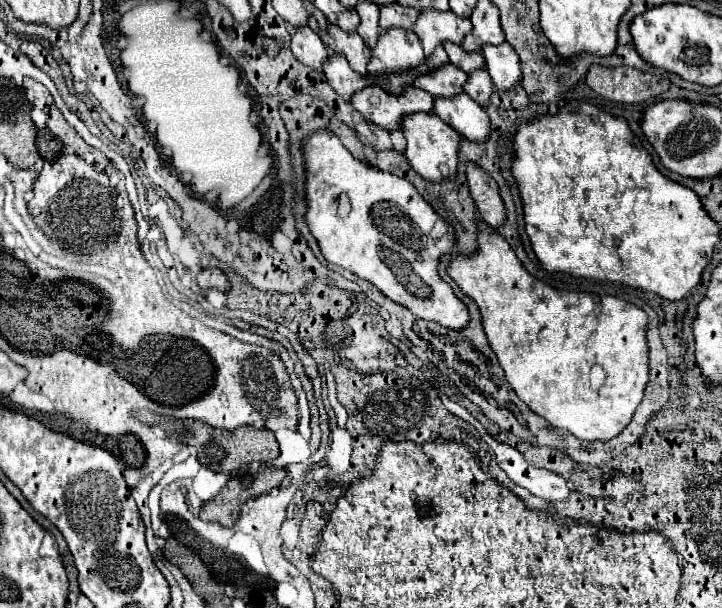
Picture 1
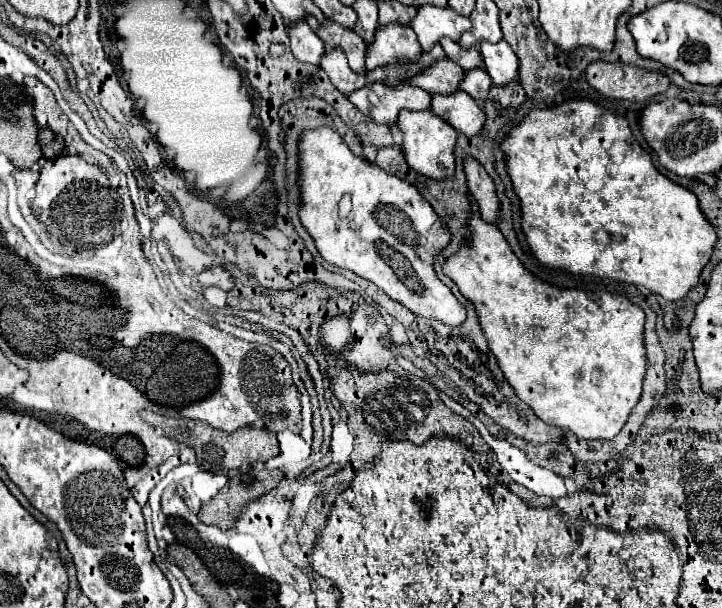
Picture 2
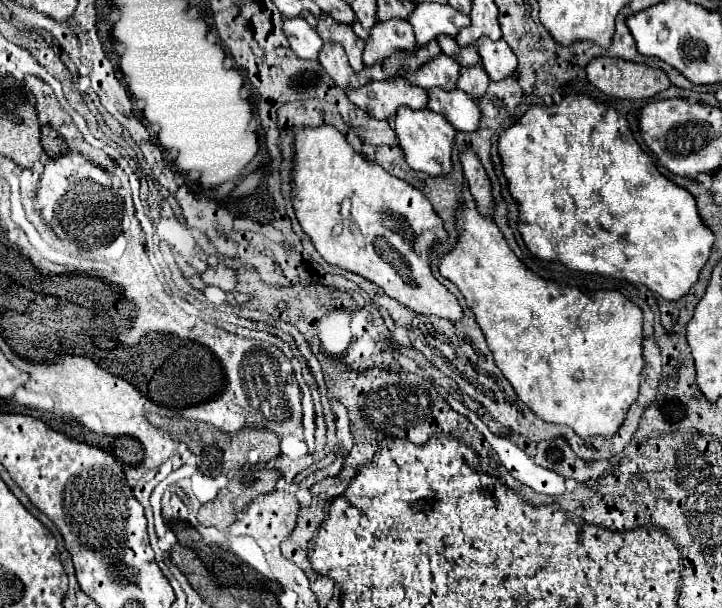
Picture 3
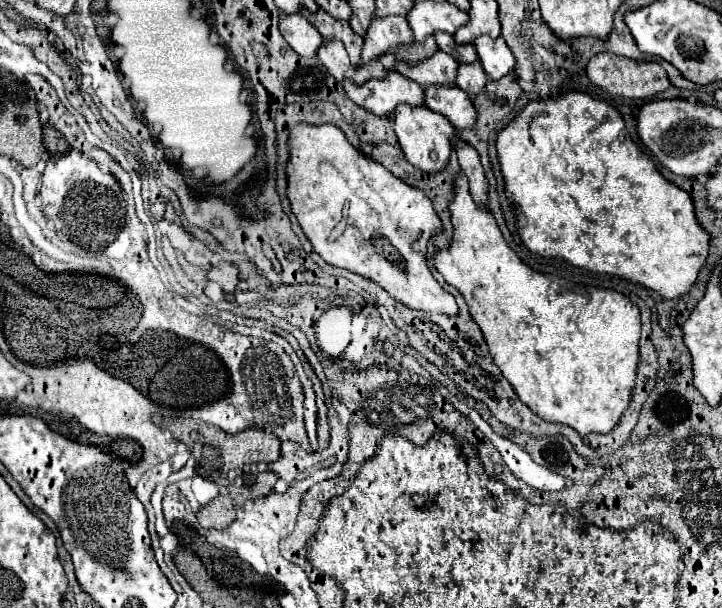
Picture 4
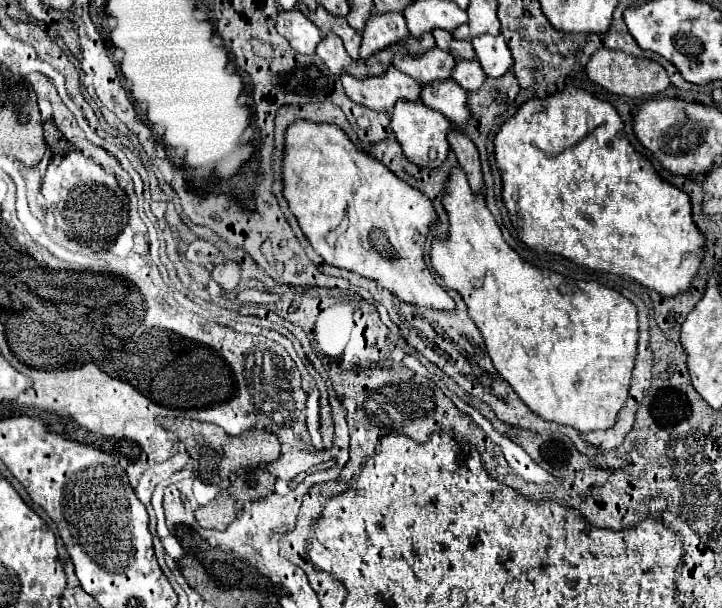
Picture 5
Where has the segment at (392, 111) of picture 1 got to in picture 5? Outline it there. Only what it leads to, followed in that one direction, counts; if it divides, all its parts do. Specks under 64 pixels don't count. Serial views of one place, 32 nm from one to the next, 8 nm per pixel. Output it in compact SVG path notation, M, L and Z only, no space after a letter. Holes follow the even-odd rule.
M388 66L382 76L368 76L364 80L358 80L350 74L340 74L340 80L350 100L372 110L388 112L402 98L412 102L420 100L420 84L416 84L416 80L394 66Z

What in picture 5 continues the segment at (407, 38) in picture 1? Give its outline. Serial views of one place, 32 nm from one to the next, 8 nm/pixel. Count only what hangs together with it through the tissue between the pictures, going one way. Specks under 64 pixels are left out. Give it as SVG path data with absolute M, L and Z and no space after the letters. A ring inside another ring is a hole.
M386 12L386 14L372 14L362 32L362 44L360 44L360 58L372 56L376 50L382 50L384 46L398 42L406 38L410 32L404 24L404 16L400 12Z

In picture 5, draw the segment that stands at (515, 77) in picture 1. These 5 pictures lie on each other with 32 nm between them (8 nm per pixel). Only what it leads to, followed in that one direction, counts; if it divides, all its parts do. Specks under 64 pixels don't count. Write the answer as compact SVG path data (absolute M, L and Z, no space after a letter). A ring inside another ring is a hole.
M476 36L472 38L472 46L486 76L502 76L512 68L512 56L504 36Z

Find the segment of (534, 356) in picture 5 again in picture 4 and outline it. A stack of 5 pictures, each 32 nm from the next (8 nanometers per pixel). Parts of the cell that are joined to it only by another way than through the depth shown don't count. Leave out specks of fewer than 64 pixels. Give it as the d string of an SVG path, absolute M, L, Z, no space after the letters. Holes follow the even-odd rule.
M464 172L456 174L454 198L448 204L452 216L452 242L434 252L434 268L466 300L472 320L480 326L494 364L512 384L518 398L542 420L572 426L580 436L610 432L632 398L636 362L640 358L640 312L626 296L610 288L570 282L554 274L542 274L518 258L484 204L476 204L468 192Z

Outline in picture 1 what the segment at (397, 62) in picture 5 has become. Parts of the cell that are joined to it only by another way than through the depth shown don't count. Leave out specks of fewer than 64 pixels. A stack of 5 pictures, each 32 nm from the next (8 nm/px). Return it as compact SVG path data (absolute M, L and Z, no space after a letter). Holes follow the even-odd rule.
M452 62L424 74L424 76L418 76L412 86L416 88L422 88L426 92L430 92L432 96L444 96L444 98L450 98L450 96L456 96L462 92L462 84L466 82L466 72L460 70L458 66L454 66Z

